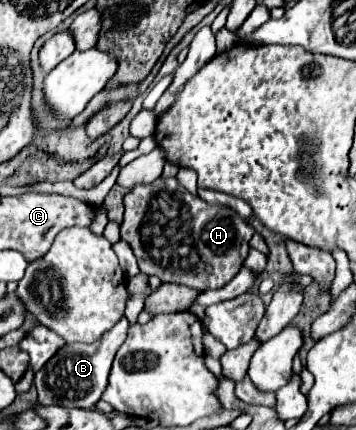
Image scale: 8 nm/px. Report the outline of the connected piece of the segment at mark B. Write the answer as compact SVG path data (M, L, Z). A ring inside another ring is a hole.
M119 320L119 324L115 324L115 328L103 334L95 344L65 344L39 372L35 372L35 388L39 394L37 402L45 406L57 404L65 408L93 408L107 388L111 362L127 336L127 328L129 322Z

